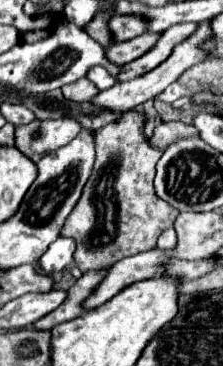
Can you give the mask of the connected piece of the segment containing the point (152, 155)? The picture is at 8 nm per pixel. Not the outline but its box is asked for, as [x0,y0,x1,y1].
[60,109,178,273]

